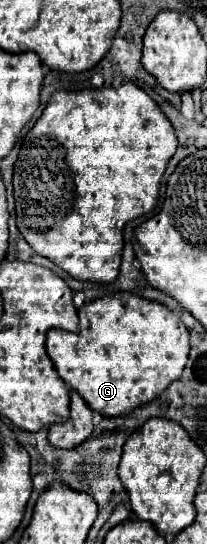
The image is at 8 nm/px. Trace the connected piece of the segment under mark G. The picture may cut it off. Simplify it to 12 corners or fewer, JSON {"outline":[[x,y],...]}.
{"outline":[[131,292],[47,334],[59,378],[127,416],[179,380],[189,332]]}

